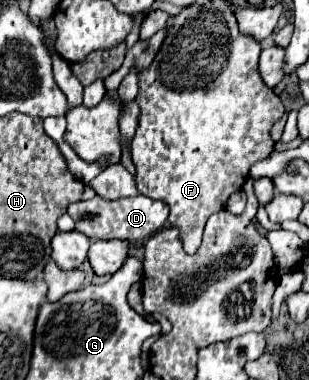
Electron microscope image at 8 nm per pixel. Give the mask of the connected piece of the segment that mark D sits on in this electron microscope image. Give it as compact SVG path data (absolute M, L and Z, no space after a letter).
M95 196L91 200L81 200L67 206L67 214L75 220L75 226L79 232L87 234L91 240L129 240L139 242L151 238L157 230L161 230L167 224L169 216L169 204L163 200L153 200L147 196L127 196L119 200L105 200L101 196Z

